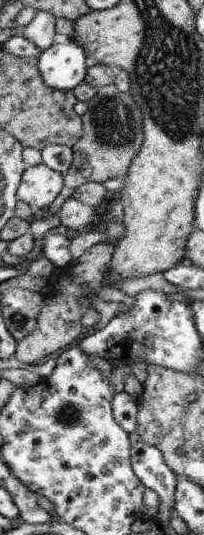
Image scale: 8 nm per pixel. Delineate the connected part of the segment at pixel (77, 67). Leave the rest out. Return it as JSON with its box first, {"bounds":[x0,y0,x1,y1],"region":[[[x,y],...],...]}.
{"bounds":[38,41,87,91],"region":[[[75,41],[51,44],[38,55],[41,81],[52,90],[69,91],[84,81],[87,65],[85,52]]]}

